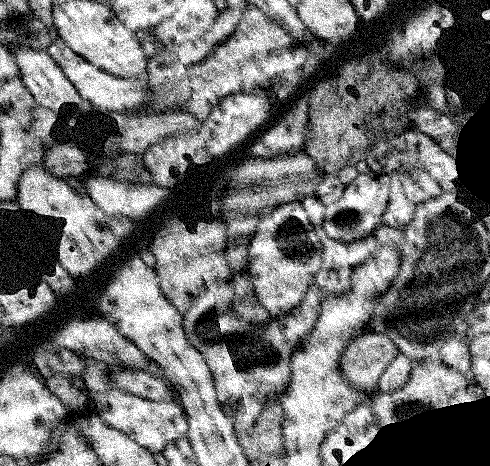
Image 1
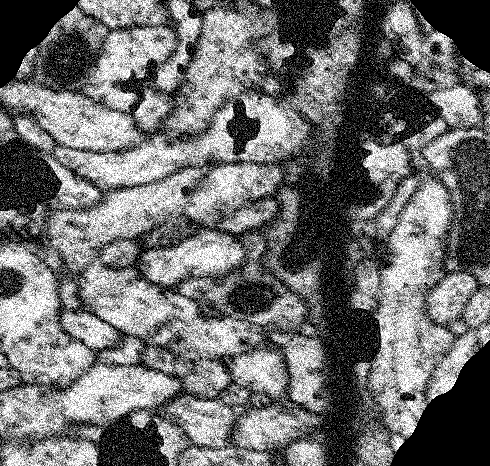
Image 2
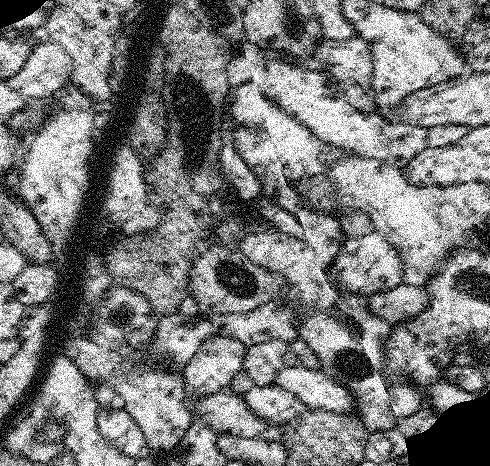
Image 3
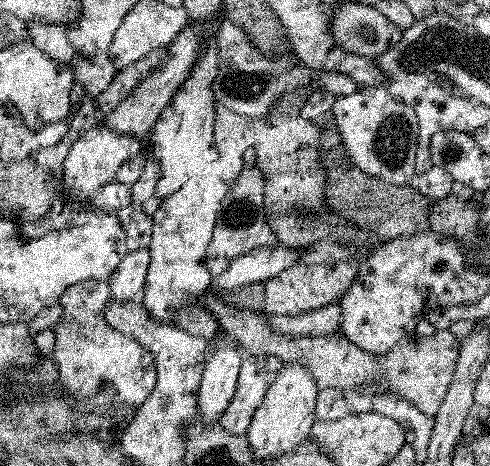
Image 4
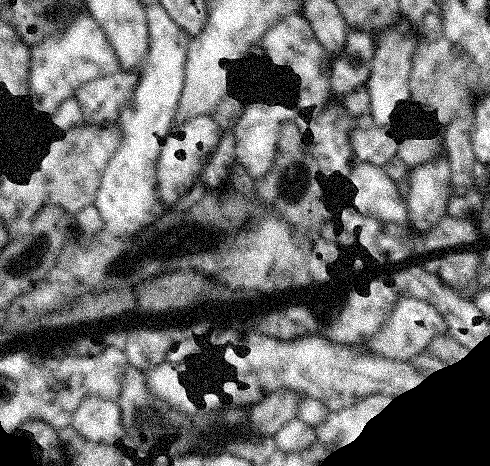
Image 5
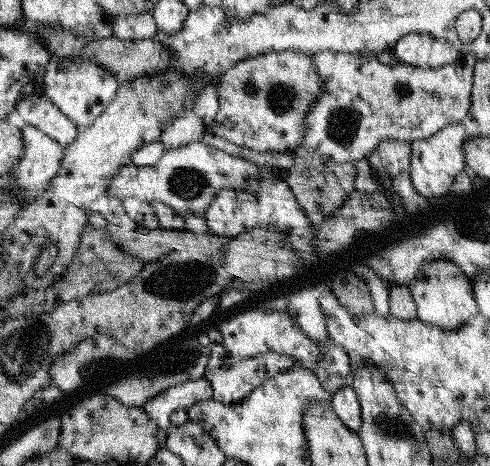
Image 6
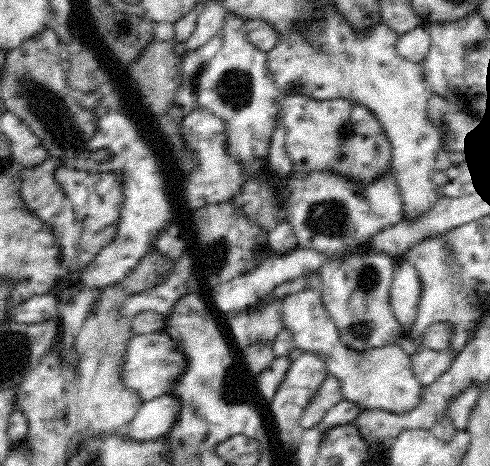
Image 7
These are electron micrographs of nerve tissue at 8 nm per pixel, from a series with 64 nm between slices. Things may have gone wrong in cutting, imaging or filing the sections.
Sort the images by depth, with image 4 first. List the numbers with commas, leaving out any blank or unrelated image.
4, 1, 2, 5, 3, 6, 7

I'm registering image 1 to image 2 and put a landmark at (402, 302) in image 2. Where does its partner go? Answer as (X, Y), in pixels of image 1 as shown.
(332, 338)

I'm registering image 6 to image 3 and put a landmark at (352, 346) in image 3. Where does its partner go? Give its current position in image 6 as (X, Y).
(460, 237)

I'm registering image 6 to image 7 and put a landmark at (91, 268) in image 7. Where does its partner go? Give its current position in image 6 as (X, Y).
(313, 340)

